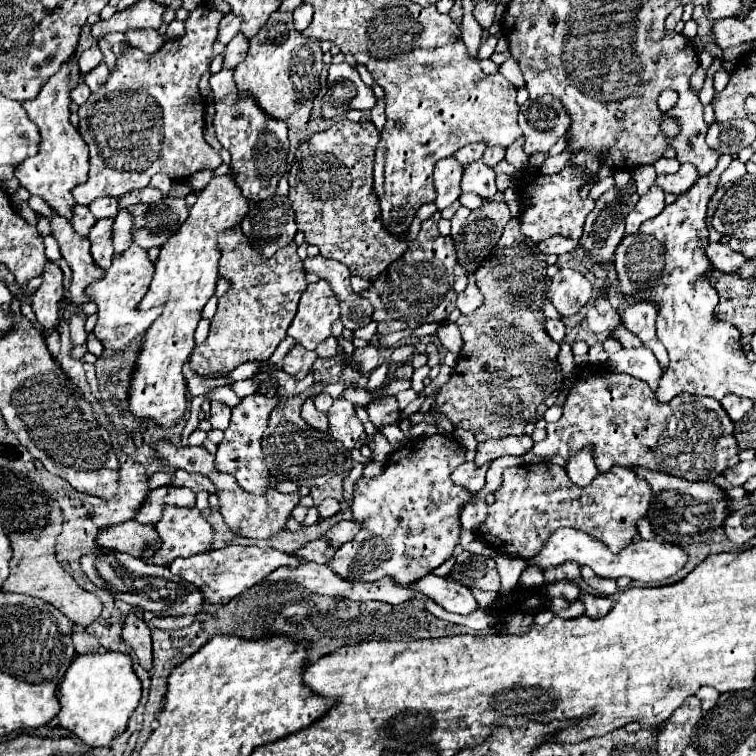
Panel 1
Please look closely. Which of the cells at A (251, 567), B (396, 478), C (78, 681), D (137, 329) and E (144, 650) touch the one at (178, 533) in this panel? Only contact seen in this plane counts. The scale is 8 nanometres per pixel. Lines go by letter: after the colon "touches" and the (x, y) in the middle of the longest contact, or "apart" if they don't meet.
A: touches (189, 556)
B: apart
C: apart
D: apart
E: apart

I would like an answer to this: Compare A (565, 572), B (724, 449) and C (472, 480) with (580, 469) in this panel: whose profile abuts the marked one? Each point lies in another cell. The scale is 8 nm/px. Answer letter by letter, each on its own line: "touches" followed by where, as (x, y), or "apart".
A: apart
B: touches (592, 455)
C: apart

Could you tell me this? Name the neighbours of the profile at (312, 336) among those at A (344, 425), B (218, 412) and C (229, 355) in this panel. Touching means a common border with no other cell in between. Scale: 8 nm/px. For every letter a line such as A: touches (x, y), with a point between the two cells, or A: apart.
A: apart
B: apart
C: touches (296, 309)

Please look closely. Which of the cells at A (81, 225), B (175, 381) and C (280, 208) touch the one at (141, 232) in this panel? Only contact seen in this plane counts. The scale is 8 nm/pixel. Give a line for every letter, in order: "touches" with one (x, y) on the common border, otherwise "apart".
A: apart
B: touches (177, 229)
C: apart

